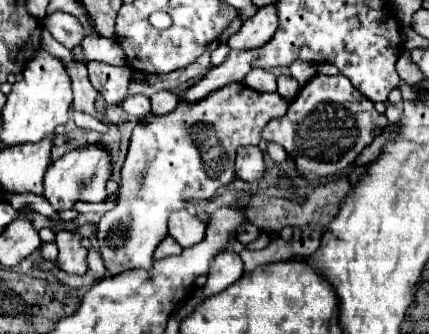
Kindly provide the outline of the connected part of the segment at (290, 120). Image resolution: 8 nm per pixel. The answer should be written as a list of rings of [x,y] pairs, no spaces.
[[[317,74],[299,90],[295,100],[291,100],[287,114],[273,118],[261,136],[263,140],[281,144],[295,160],[297,170],[307,180],[307,184],[317,186],[325,178],[337,176],[351,168],[361,150],[371,144],[373,130],[385,124],[387,118],[379,114],[375,104],[355,90],[345,76]]]

